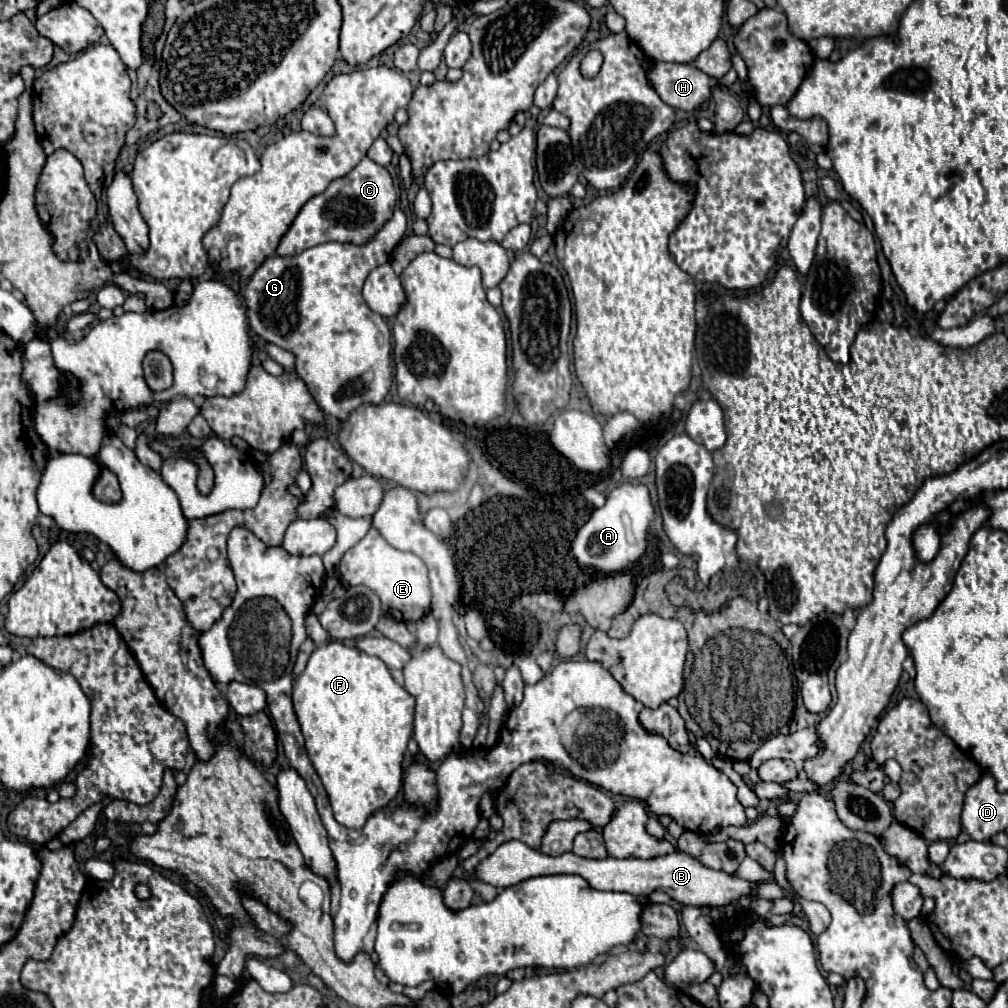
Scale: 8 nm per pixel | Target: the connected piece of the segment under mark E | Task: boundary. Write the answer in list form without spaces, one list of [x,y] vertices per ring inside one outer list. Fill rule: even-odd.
[[[371,528],[359,544],[355,544],[351,550],[343,554],[337,572],[341,584],[367,586],[369,590],[373,590],[383,602],[383,612],[401,622],[421,620],[429,612],[431,590],[427,574],[427,566],[419,556],[395,550],[375,528]]]

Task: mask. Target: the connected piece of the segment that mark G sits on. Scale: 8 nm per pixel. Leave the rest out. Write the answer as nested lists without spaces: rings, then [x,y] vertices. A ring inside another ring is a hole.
[[[395,208],[391,220],[385,222],[383,228],[377,230],[377,234],[371,236],[371,240],[367,240],[365,244],[325,242],[297,256],[271,256],[263,262],[263,266],[259,266],[259,270],[251,276],[249,284],[245,286],[243,304],[247,308],[247,320],[251,330],[261,340],[295,354],[297,376],[307,384],[319,408],[339,420],[347,418],[347,414],[363,402],[379,404],[389,394],[393,382],[391,330],[383,316],[375,314],[363,302],[361,288],[367,274],[375,266],[389,262],[391,252],[401,242],[406,229],[406,215],[400,208]]]

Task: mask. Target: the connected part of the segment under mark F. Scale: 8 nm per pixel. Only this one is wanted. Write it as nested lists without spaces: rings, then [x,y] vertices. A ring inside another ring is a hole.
[[[343,642],[319,646],[303,674],[293,682],[293,708],[305,736],[305,748],[327,794],[335,820],[347,828],[361,828],[373,810],[387,806],[401,788],[403,754],[413,730],[415,698],[399,686],[389,668],[375,656],[367,656]]]

